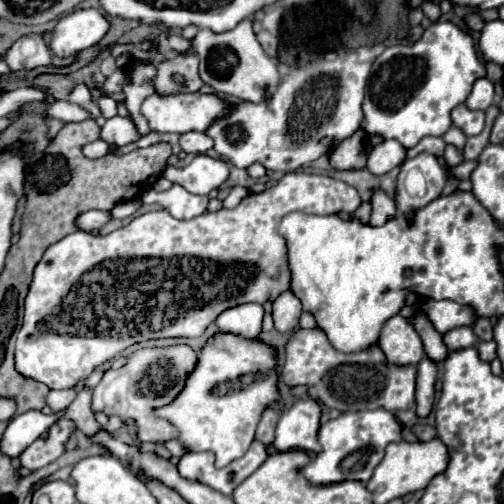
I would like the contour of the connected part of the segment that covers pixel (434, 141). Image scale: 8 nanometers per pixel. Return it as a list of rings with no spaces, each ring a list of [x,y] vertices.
[[[426,136],[414,148],[406,148],[406,158],[414,158],[420,152],[442,156],[444,154],[444,146],[446,146],[446,142],[442,138],[438,138],[438,136]]]

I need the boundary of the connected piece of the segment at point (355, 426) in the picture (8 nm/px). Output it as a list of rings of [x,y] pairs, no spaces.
[[[386,408],[374,410],[360,410],[360,412],[342,412],[338,418],[328,420],[318,428],[318,444],[322,450],[314,454],[306,466],[298,472],[312,484],[312,486],[332,486],[338,482],[354,480],[354,482],[368,482],[374,468],[384,458],[384,450],[390,442],[402,440],[402,426],[396,416]]]

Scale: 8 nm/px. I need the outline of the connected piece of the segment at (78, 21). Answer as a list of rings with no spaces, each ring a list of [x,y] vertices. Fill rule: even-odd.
[[[74,10],[72,14],[58,20],[50,34],[50,50],[54,56],[72,58],[78,52],[98,44],[108,32],[106,18],[94,10]]]

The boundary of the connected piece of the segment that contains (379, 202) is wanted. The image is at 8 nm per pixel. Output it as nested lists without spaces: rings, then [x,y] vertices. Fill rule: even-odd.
[[[374,188],[372,190],[372,198],[370,198],[370,204],[372,204],[372,214],[370,214],[370,222],[372,226],[382,226],[386,224],[388,218],[396,216],[396,204],[394,204],[394,198],[386,196],[386,192],[382,192],[380,188]]]

